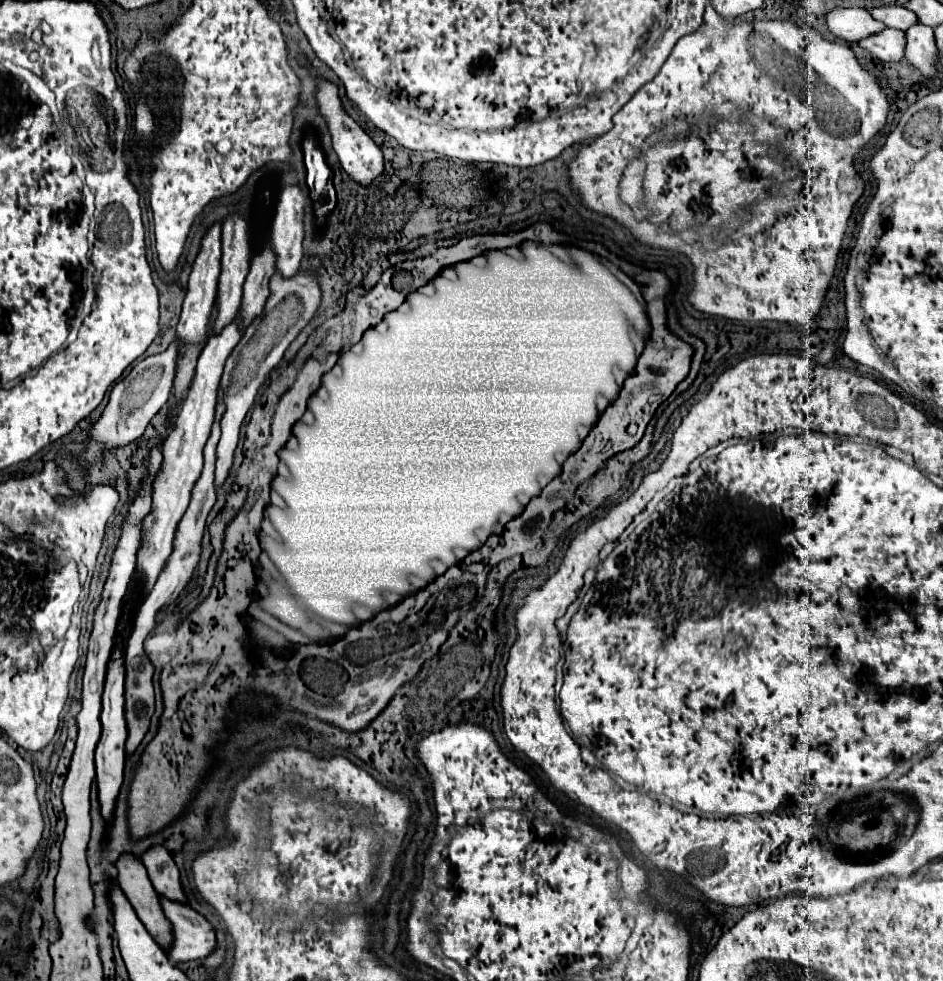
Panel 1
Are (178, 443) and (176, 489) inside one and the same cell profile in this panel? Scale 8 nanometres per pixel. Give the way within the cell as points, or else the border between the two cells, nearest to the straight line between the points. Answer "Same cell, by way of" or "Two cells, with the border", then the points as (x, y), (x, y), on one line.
Same cell, by way of (169, 469)

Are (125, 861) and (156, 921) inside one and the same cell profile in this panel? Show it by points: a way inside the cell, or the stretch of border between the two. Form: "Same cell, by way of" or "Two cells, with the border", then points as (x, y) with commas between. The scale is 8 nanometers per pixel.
Same cell, by way of (156, 916)

